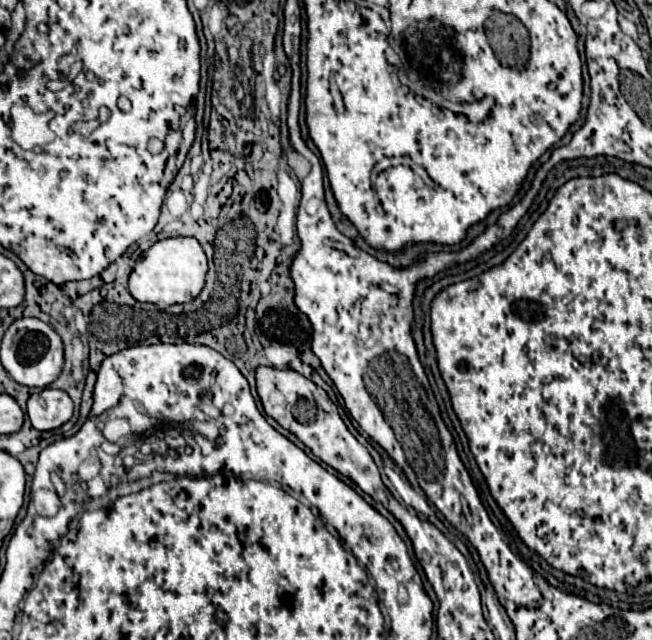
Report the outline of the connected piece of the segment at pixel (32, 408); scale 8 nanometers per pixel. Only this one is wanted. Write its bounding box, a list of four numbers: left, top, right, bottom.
[27,389,73,431]

